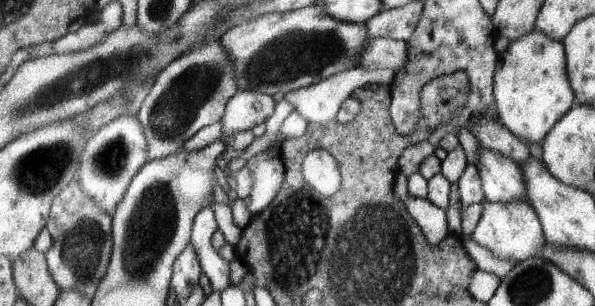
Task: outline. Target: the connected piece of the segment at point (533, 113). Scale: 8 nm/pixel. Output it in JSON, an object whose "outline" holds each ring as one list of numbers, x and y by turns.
{"outline":[[538,29,511,41,500,55,494,93,501,124,524,143,542,144,553,126,577,104,572,84,569,83,565,44]]}

